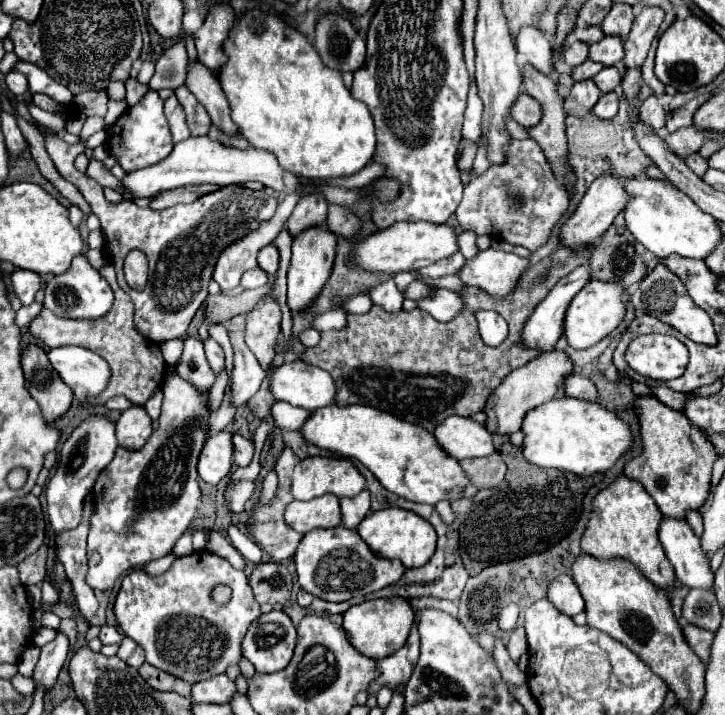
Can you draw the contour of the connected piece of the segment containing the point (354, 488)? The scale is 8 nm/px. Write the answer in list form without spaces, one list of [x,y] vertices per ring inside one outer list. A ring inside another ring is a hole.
[[[312,456],[296,464],[292,474],[292,494],[296,500],[310,500],[324,494],[354,498],[364,490],[364,476],[346,458]]]

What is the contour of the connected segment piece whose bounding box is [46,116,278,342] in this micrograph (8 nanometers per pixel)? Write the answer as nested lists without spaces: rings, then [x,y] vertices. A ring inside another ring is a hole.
[[[90,116],[84,122],[80,132],[80,142],[66,144],[56,132],[46,132],[46,150],[54,160],[58,172],[80,188],[84,198],[88,200],[92,212],[100,218],[100,226],[106,234],[104,252],[106,258],[114,264],[118,284],[128,292],[134,304],[134,324],[136,330],[152,342],[162,342],[170,338],[182,338],[188,330],[188,324],[196,310],[208,296],[208,282],[212,278],[216,256],[228,244],[240,240],[240,236],[248,236],[260,228],[264,220],[270,220],[276,212],[276,196],[270,190],[248,190],[244,186],[222,186],[206,196],[200,196],[192,204],[176,204],[166,210],[150,210],[140,208],[130,200],[122,200],[120,204],[110,204],[104,198],[102,186],[94,180],[86,178],[74,168],[74,158],[86,150],[86,140],[104,128],[104,120],[98,116]],[[130,250],[142,250],[150,260],[150,278],[148,286],[140,290],[132,290],[122,272],[122,262]]]

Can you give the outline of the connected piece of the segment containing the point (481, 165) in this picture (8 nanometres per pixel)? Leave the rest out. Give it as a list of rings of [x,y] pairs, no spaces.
[[[478,140],[478,152],[476,152],[476,158],[474,158],[474,172],[476,174],[480,174],[480,172],[484,172],[484,168],[488,168],[490,164],[488,164],[488,150],[486,150],[486,146]]]

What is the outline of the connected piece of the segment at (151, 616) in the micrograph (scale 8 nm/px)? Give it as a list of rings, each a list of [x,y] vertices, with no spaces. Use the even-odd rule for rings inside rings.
[[[204,550],[204,552],[192,552],[188,556],[178,558],[172,568],[160,576],[146,576],[144,570],[136,568],[128,572],[122,580],[120,592],[114,602],[114,616],[122,632],[132,638],[136,644],[140,644],[146,650],[146,662],[170,672],[190,684],[206,680],[214,674],[226,672],[230,664],[238,664],[242,652],[240,644],[248,630],[248,626],[260,616],[260,604],[252,596],[252,588],[248,584],[248,578],[242,570],[236,570],[230,566],[228,560]],[[214,586],[228,586],[232,588],[232,596],[226,604],[216,604],[212,600],[212,588]]]

